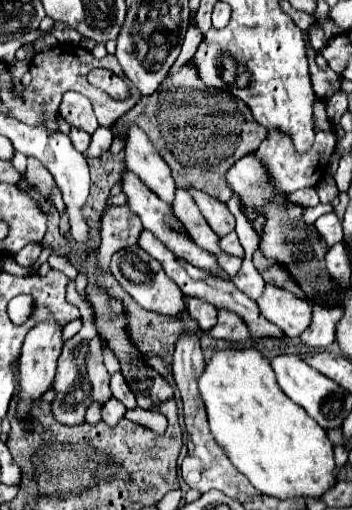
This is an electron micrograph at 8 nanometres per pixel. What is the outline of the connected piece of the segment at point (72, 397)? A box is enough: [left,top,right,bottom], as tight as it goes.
[51,282,111,426]

